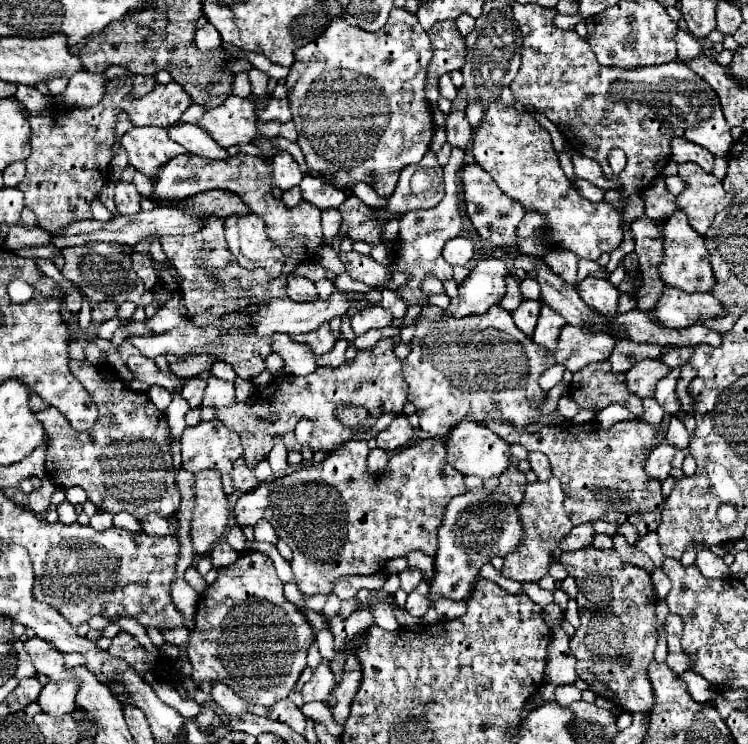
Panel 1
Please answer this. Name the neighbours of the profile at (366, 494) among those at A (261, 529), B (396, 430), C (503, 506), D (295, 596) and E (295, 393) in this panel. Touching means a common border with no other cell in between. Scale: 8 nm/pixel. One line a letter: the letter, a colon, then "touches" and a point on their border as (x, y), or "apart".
A: touches (270, 524)
B: touches (402, 447)
C: touches (442, 519)
D: touches (299, 589)
E: touches (338, 447)

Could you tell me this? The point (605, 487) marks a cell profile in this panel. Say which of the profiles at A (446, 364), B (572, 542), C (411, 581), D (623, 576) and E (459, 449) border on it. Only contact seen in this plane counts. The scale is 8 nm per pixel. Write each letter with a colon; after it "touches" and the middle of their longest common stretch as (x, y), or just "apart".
A: touches (502, 420)
B: touches (582, 523)
C: apart
D: apart
E: touches (496, 433)

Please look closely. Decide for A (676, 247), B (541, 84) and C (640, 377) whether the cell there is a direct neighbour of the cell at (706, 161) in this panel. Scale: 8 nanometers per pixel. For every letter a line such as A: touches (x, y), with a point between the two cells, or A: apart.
A: apart
B: touches (689, 141)
C: apart

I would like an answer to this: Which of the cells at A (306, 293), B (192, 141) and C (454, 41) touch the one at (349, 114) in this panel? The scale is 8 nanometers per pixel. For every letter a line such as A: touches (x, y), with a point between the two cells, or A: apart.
A: apart
B: apart
C: touches (427, 68)

